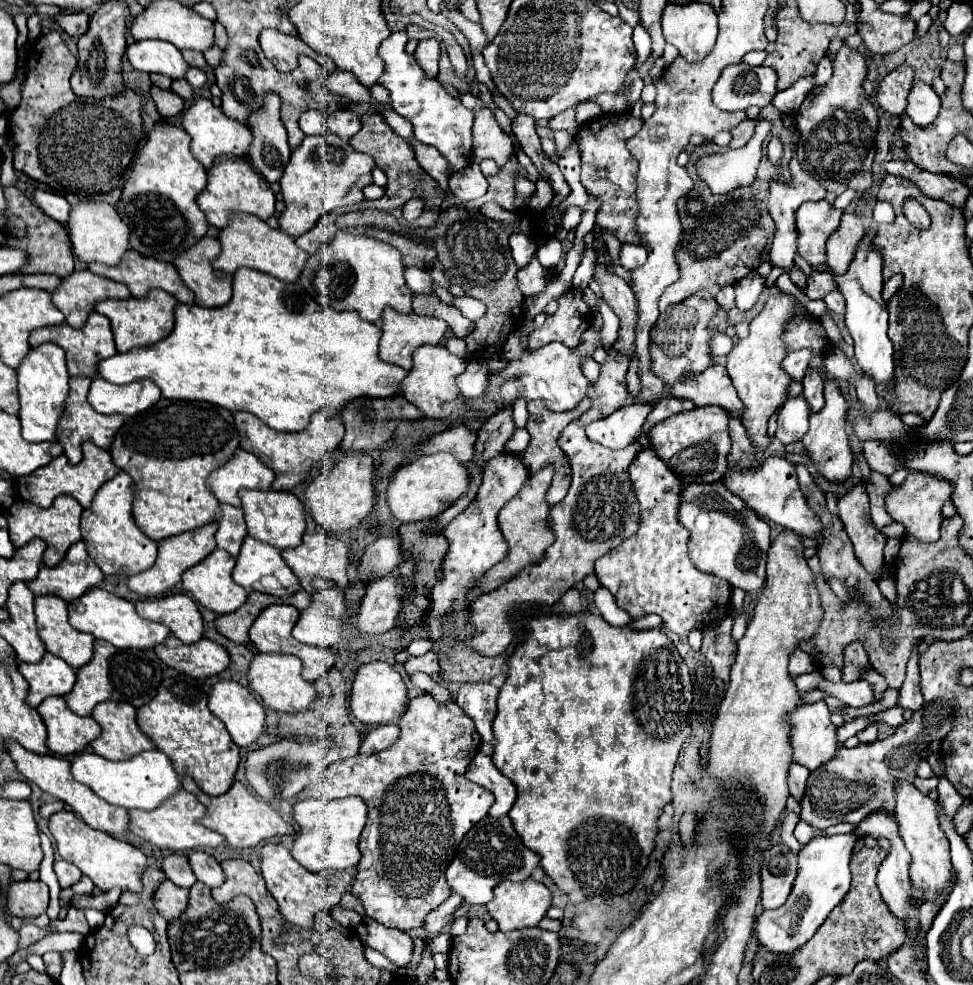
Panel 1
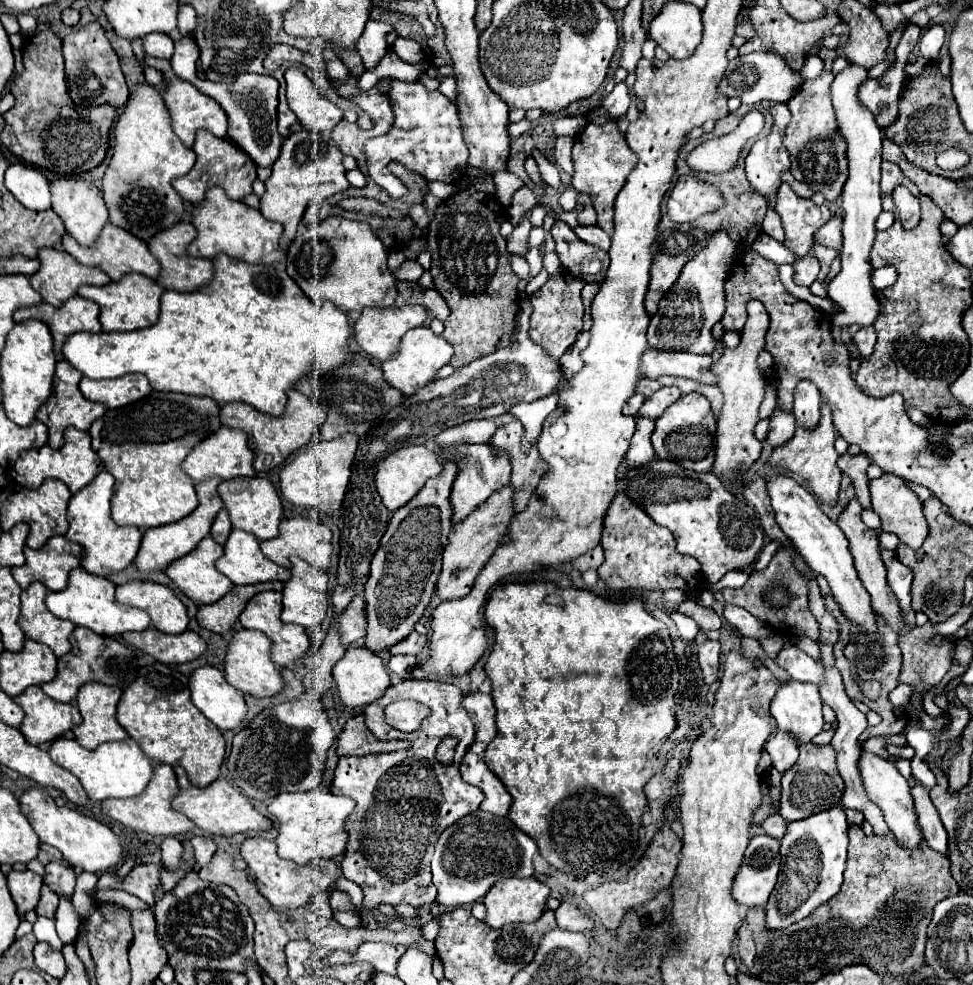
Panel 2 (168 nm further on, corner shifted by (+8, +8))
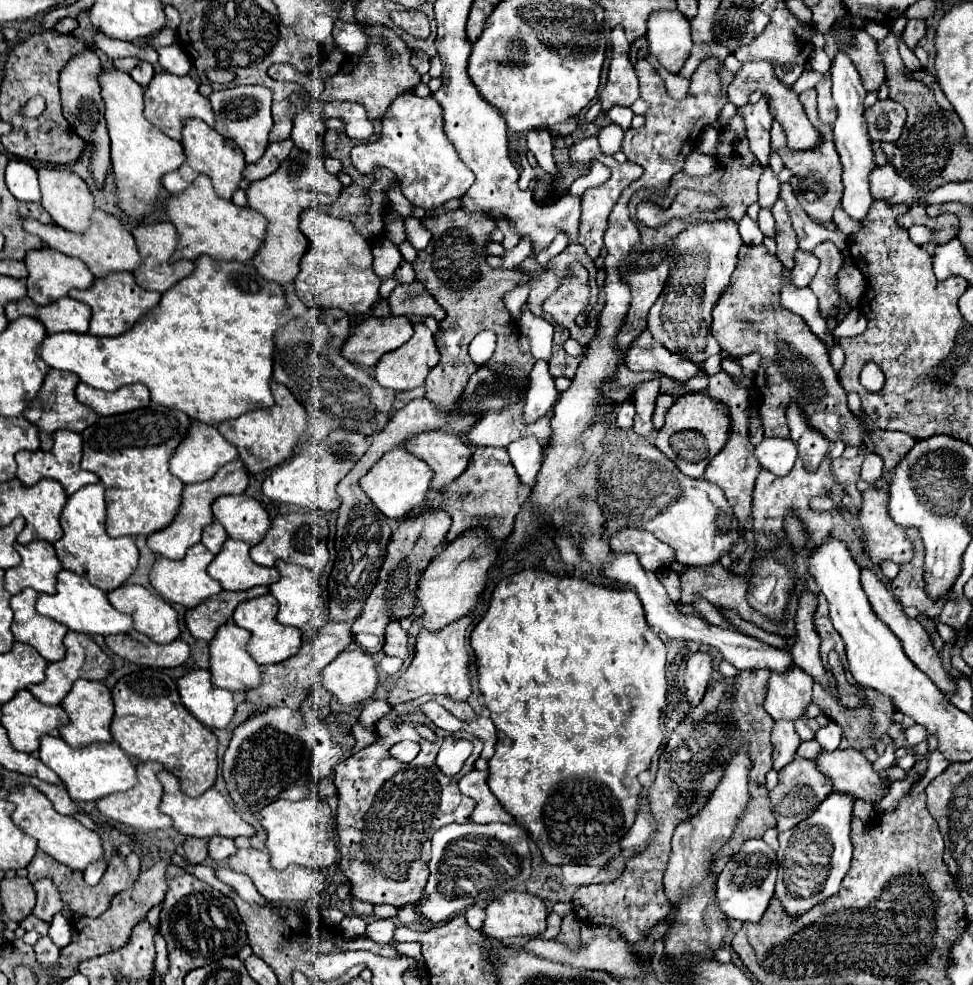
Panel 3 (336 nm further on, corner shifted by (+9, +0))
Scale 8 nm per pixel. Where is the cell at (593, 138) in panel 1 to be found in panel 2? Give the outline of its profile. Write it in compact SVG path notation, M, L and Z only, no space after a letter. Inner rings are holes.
M609 118L605 124L587 122L587 126L575 136L573 144L573 166L575 176L571 180L573 188L583 194L595 194L595 212L597 212L597 226L601 226L607 234L613 232L613 204L623 188L629 172L637 164L637 156L627 146L623 134L617 128L617 120Z

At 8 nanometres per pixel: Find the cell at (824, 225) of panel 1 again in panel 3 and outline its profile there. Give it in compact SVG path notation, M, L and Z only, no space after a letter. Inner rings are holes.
M776 200L776 204L772 206L772 214L774 214L774 222L776 222L776 256L782 262L782 266L790 270L792 256L798 250L798 240L796 240L796 234L794 234L794 228L788 218L784 202Z

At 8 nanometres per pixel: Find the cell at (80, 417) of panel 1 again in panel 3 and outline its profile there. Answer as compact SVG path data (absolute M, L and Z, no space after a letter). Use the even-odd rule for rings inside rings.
M50 368L50 370L46 372L46 376L44 376L44 384L42 384L36 400L32 400L32 402L24 408L24 414L22 414L22 416L28 418L28 422L32 422L32 424L38 428L40 448L42 448L42 450L50 450L50 448L52 448L52 434L54 434L56 430L66 428L66 430L72 430L72 432L82 432L82 430L88 428L92 422L96 422L98 414L96 414L92 408L88 408L88 406L84 406L84 404L80 404L80 402L76 400L74 390L76 390L78 382L80 382L80 380L78 380L76 374Z

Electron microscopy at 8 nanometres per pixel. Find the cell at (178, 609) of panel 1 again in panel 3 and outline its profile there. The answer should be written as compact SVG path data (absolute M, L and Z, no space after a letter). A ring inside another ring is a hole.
M124 584L106 594L108 602L124 614L130 614L134 628L146 634L156 644L168 644L178 638L178 618L174 608L162 598L154 596L144 586Z

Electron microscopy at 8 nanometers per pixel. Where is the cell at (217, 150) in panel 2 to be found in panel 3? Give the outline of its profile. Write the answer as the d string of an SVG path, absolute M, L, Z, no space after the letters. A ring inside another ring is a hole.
M186 118L184 120L184 128L182 128L182 148L184 148L184 164L180 166L180 170L174 170L174 172L168 172L164 174L164 178L160 180L162 186L174 194L174 192L180 192L184 190L186 186L192 184L192 178L196 178L196 174L208 174L210 180L212 180L212 186L216 190L216 194L220 198L226 198L230 200L232 198L232 192L238 188L238 182L242 180L242 170L246 166L246 160L244 160L244 154L242 150L228 138L222 138L222 134L218 134L212 126L208 126L206 122L202 120L196 120L196 118Z

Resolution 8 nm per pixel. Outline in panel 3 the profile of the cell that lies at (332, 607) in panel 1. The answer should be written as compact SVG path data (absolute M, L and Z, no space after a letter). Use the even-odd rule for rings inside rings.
M284 560L276 562L276 570L280 572L280 580L270 586L270 594L278 600L276 618L284 626L302 628L324 608L318 578L312 570Z

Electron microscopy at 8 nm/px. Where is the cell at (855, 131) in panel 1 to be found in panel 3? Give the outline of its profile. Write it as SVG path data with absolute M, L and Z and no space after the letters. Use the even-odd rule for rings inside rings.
M816 90L802 92L800 94L800 102L802 102L802 106L804 106L804 110L808 114L808 120L824 134L824 142L820 144L818 150L808 150L808 152L788 150L784 132L780 130L780 124L774 122L772 124L772 148L780 154L784 166L792 170L790 184L794 188L794 194L796 194L798 202L806 210L806 214L810 218L818 220L818 222L830 222L832 220L832 212L840 204L840 194L844 190L844 186L842 186L842 166L840 166L840 158L838 158L838 152L834 148L834 142L832 142L832 126L824 126L822 122L818 122L818 114L816 114Z

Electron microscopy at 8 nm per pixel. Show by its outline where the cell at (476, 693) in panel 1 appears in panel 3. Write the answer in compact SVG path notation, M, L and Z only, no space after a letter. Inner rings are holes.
M476 716L476 718L472 718L472 722L466 722L464 730L468 730L470 734L474 734L476 738L480 738L484 742L482 758L490 760L494 754L494 746L496 746L496 728L494 728L492 720L486 716Z

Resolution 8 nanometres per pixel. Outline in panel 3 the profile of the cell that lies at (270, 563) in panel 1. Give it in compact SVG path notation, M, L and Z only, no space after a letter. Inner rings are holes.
M228 538L222 550L208 566L208 574L220 582L224 590L248 590L258 584L270 586L280 578L276 568L264 568L250 560L250 546L242 540Z

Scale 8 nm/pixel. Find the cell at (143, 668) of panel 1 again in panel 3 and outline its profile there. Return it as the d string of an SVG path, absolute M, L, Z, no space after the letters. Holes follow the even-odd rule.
M68 632L66 634L66 656L62 660L58 660L58 662L50 662L48 668L46 668L44 682L28 686L28 692L40 702L56 706L68 694L74 680L78 680L78 678L104 680L110 670L112 670L112 660L100 650L100 646L90 636L80 634L80 632Z

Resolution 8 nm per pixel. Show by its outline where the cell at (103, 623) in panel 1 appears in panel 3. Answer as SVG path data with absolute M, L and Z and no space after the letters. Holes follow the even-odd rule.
M60 570L56 576L56 594L40 594L36 600L36 610L42 616L48 616L52 620L62 622L64 626L68 626L74 632L84 632L84 634L100 634L100 636L108 636L108 634L120 634L120 632L128 632L132 630L132 616L124 614L124 612L116 612L106 594L96 588L90 586L86 578L68 572L68 570Z

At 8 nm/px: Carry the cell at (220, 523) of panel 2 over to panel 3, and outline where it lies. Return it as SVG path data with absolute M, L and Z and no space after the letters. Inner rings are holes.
M214 520L212 524L208 524L204 530L202 530L202 544L212 552L212 554L218 554L222 544L226 542L226 530Z

